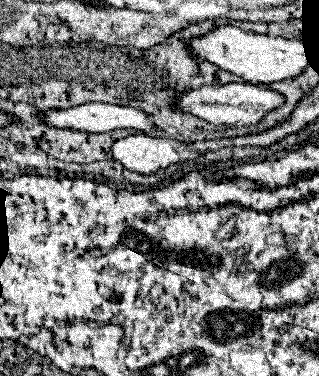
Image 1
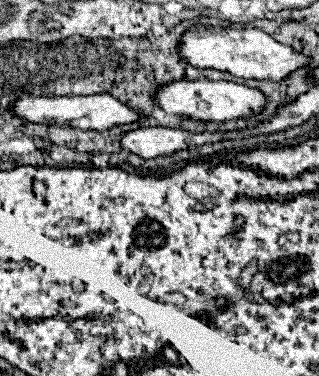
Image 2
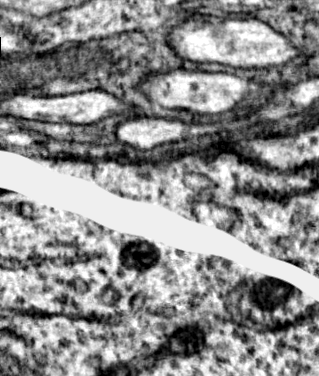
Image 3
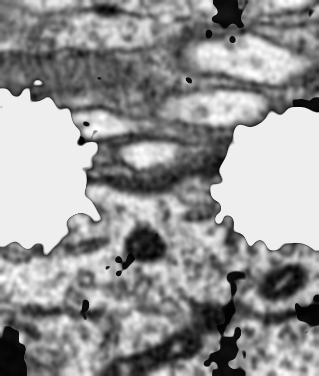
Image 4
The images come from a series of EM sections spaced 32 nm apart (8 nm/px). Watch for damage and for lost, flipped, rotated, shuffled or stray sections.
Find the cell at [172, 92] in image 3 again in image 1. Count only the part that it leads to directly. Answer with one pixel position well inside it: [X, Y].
[230, 104]

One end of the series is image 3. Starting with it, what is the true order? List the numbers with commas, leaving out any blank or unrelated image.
3, 2, 4, 1

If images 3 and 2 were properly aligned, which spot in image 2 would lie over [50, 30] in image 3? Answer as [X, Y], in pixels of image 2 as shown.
[59, 20]

